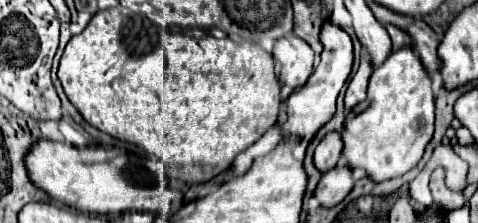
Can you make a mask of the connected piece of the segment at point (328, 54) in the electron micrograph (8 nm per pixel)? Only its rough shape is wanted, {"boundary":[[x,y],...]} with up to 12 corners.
{"boundary":[[323,27],[319,67],[287,99],[285,137],[313,137],[335,115],[353,67],[351,37]]}

